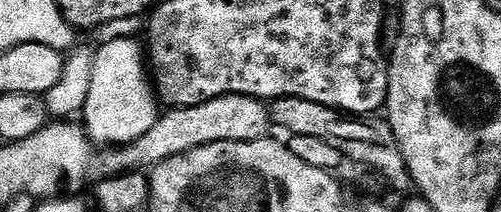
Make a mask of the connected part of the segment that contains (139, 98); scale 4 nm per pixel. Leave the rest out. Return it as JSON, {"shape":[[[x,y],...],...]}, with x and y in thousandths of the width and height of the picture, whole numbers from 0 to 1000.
{"shape":[[[224,179],[186,250],[180,434],[164,524],[164,590],[186,670],[230,698],[275,665],[307,604],[315,552],[311,500],[315,467],[283,269],[281,203],[277,217],[263,179]]]}

